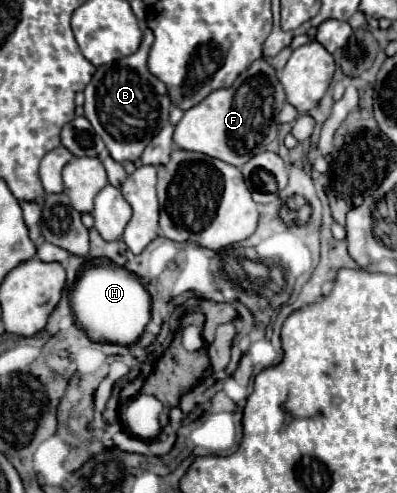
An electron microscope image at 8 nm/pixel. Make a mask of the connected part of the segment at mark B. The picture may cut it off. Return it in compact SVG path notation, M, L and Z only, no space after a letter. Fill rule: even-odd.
M151 29L143 31L143 41L133 55L121 57L111 65L101 65L85 87L85 117L91 121L95 133L105 141L111 157L119 163L135 161L151 137L167 123L171 99L163 81L147 69L147 55L153 43Z

